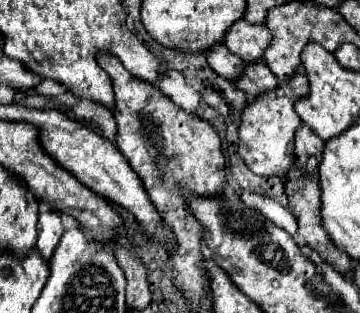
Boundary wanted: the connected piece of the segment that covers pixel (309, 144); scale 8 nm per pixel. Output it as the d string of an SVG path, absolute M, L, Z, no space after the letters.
M299 125L297 133L295 133L295 153L297 153L297 165L301 169L305 169L305 161L309 155L315 155L317 159L321 159L321 151L323 151L323 141L321 137L317 137L317 133L313 133L313 129L309 129L307 125Z

